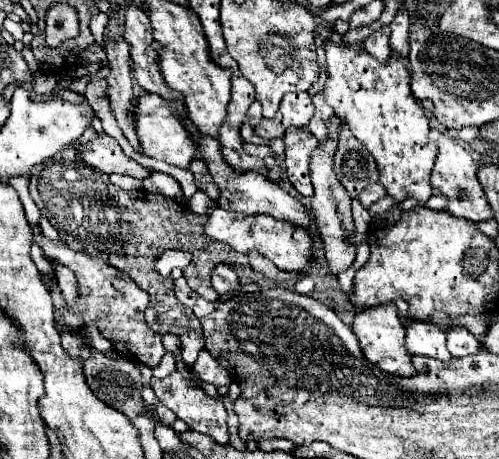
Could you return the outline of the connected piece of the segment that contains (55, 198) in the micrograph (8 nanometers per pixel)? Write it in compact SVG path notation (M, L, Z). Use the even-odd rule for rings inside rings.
M58 154L32 168L30 196L42 216L58 230L62 242L76 252L104 258L104 262L128 272L136 284L150 294L150 304L146 308L148 326L160 334L176 334L182 340L184 364L194 364L198 350L204 348L200 320L190 308L178 302L172 278L162 278L153 268L158 256L169 249L188 250L194 264L226 262L232 248L224 242L212 242L202 230L208 214L198 216L186 204L148 190L122 190L114 186L104 172L84 164L74 166L60 160Z

